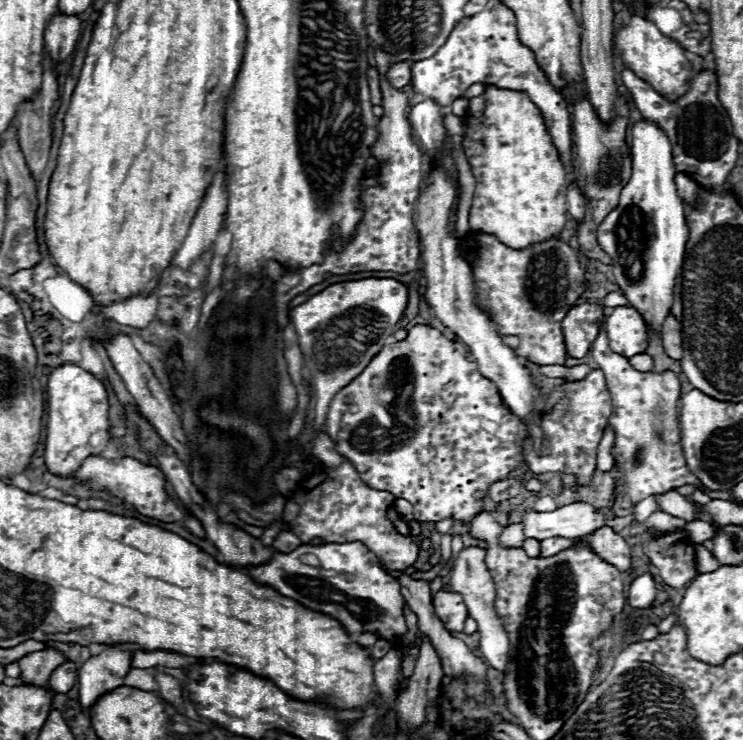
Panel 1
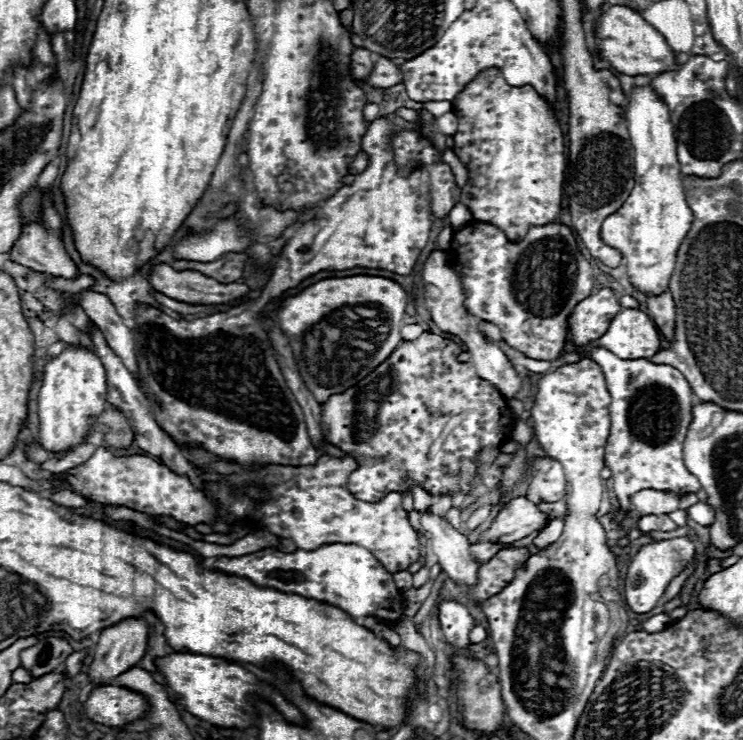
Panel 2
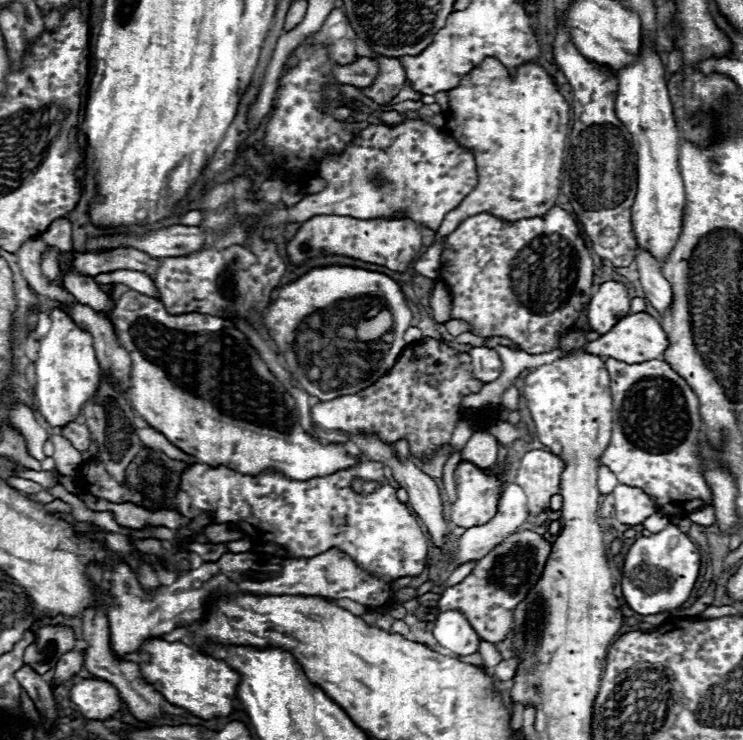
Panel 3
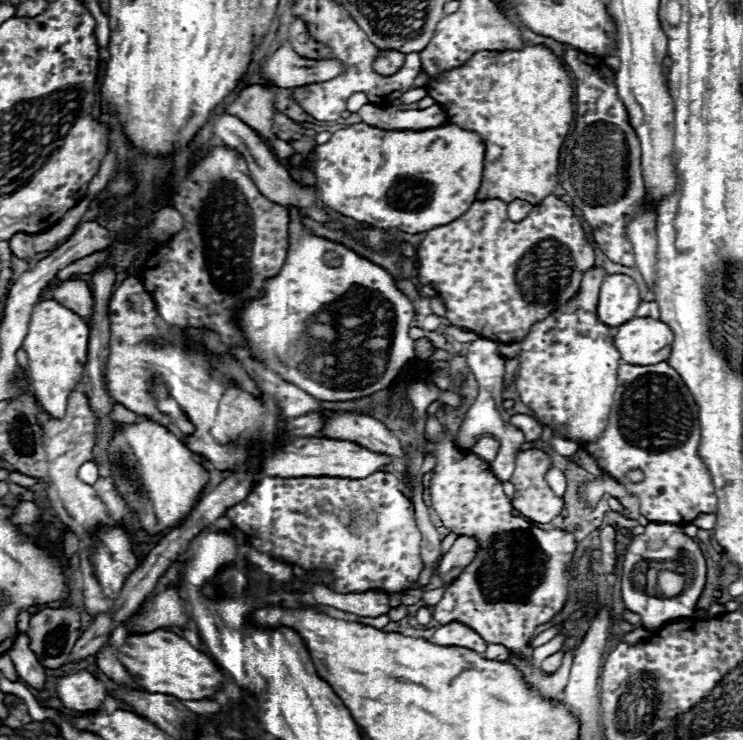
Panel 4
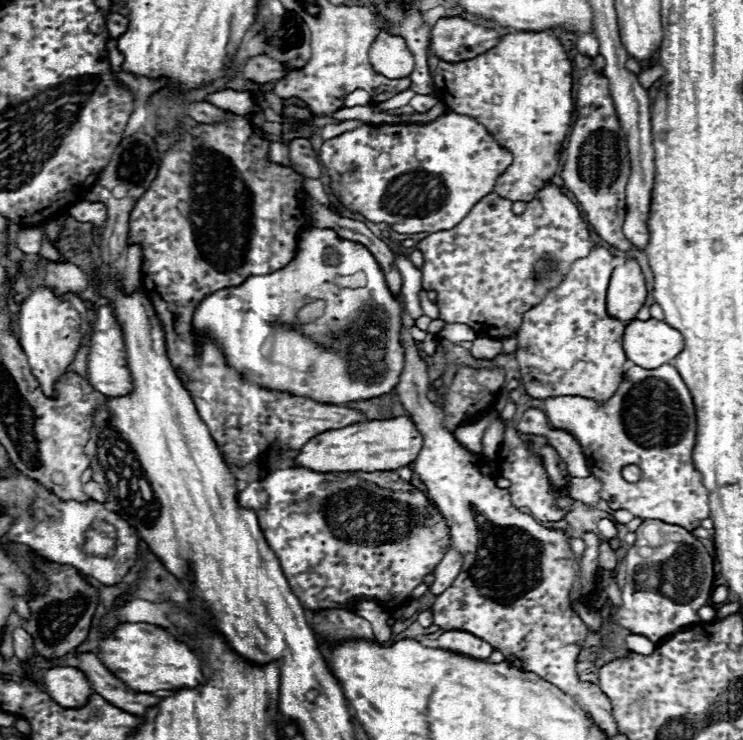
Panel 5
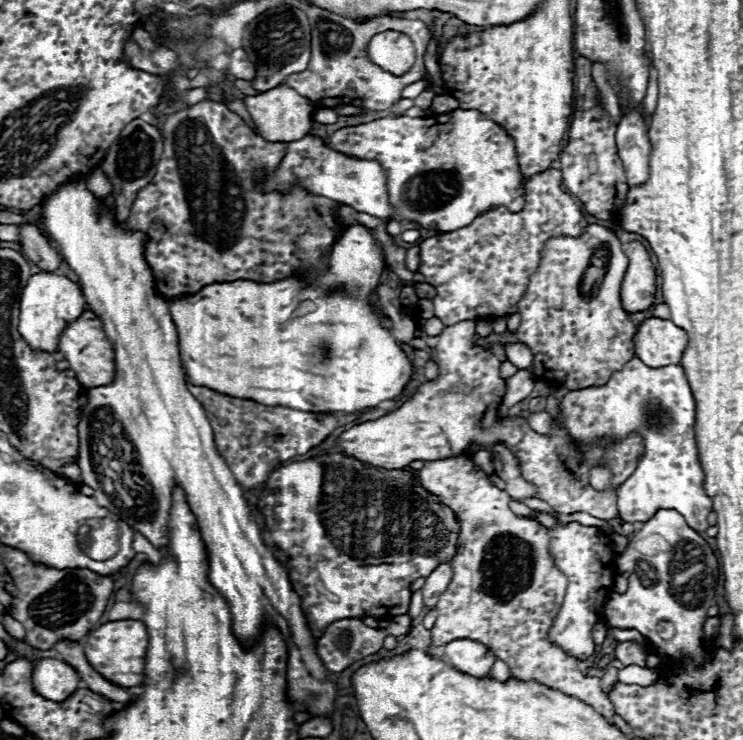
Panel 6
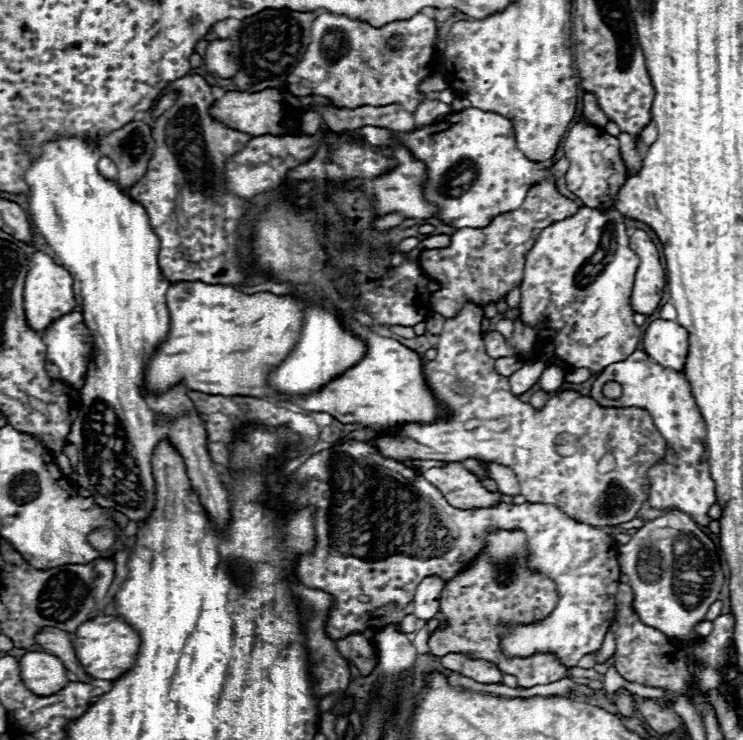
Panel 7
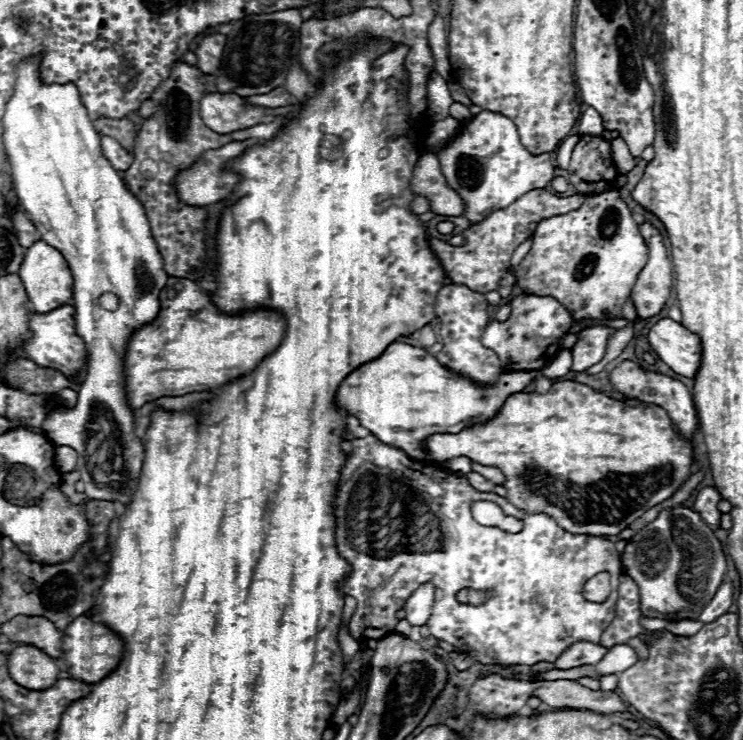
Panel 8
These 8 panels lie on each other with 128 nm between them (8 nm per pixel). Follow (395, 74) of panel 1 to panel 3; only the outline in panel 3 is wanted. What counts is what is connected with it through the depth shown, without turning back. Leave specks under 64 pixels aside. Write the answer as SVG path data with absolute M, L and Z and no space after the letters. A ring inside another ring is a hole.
M358 58L350 66L334 66L334 76L342 84L352 84L358 88L368 88L378 76L378 62L374 58Z

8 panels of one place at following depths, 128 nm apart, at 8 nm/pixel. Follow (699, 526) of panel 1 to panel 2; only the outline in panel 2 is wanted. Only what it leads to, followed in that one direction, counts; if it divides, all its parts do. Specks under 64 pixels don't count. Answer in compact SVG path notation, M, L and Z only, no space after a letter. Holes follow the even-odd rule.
M674 538L674 540L662 540L662 542L650 542L638 550L638 554L632 558L626 580L624 580L624 598L626 604L636 612L636 614L646 614L650 612L658 598L664 594L668 582L678 576L684 566L692 560L694 552L694 542L690 538Z

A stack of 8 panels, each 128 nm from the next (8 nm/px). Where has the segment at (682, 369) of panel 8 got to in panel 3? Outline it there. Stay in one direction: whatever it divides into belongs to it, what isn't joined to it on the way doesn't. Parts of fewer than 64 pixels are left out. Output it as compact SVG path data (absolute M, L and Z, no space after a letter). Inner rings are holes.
M638 312L638 314L628 314L628 316L620 318L608 334L588 342L582 350L588 354L602 356L602 358L610 356L620 362L634 364L634 362L646 362L646 360L658 358L666 350L666 346L668 346L668 338L666 338L666 332L662 330L662 326L658 324L658 320L646 312Z

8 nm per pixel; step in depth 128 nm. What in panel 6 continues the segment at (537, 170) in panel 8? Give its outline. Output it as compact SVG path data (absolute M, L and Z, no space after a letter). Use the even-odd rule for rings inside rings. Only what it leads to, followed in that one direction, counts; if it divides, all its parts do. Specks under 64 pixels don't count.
M454 110L446 114L434 114L430 118L382 118L360 126L340 128L330 136L328 146L340 154L354 156L358 160L376 160L386 172L388 200L394 212L406 222L416 222L420 228L436 232L452 232L468 226L478 214L490 206L506 206L512 212L520 212L524 206L524 188L520 184L518 160L514 140L496 122L486 120L478 110Z

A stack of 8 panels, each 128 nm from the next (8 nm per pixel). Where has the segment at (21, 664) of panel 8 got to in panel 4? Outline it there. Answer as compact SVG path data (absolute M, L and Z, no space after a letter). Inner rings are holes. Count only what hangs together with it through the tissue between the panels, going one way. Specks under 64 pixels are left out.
M80 670L72 676L56 680L56 692L66 708L86 712L100 710L102 700L106 698L106 686L90 672Z

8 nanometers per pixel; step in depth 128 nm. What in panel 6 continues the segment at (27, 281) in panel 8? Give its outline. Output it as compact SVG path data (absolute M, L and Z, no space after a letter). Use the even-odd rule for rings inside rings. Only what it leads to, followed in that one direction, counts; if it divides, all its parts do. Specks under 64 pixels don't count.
M40 272L28 280L28 284L22 292L18 332L34 352L54 354L58 350L58 340L60 340L64 328L68 324L72 324L76 318L80 318L84 310L86 310L86 300L84 300L78 284L70 282L66 276Z

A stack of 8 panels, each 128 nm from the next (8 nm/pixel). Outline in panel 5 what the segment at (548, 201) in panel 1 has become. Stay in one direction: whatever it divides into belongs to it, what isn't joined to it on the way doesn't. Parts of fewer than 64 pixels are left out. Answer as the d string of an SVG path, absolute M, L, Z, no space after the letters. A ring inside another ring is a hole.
M556 30L542 32L518 32L502 36L502 42L494 50L480 54L478 58L466 62L438 62L438 68L432 72L434 96L446 104L446 108L454 114L472 116L480 122L492 138L512 154L512 164L496 178L494 192L512 202L530 202L558 172L560 152L564 140L570 132L572 114L574 114L574 98L572 98L572 64L556 38Z

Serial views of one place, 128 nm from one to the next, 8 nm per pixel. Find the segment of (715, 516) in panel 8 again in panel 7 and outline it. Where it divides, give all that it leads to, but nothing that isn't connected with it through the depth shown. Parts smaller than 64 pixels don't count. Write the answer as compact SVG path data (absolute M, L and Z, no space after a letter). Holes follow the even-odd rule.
M636 350L630 358L610 364L592 384L588 392L592 400L596 400L604 408L642 408L652 416L652 424L662 434L668 444L664 460L656 462L648 468L646 476L650 482L646 506L650 508L678 508L680 512L690 514L696 524L706 526L710 522L708 508L716 502L714 482L708 472L706 462L706 444L704 444L704 422L698 412L698 406L692 396L690 382L686 380L684 372L676 372L670 368L662 368L654 364L644 352ZM614 380L622 386L622 396L618 400L608 400L602 396L602 386Z

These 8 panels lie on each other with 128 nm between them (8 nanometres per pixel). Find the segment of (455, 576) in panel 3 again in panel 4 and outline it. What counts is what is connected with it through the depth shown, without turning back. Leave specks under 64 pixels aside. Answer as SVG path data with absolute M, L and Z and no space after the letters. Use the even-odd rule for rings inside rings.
M448 582L448 584L444 584L444 586L436 588L436 590L428 590L428 592L424 592L424 594L422 594L422 600L424 600L428 606L438 604L438 602L440 602L440 598L442 598L442 594L446 592L446 588L448 588L450 584L452 584L452 582Z

